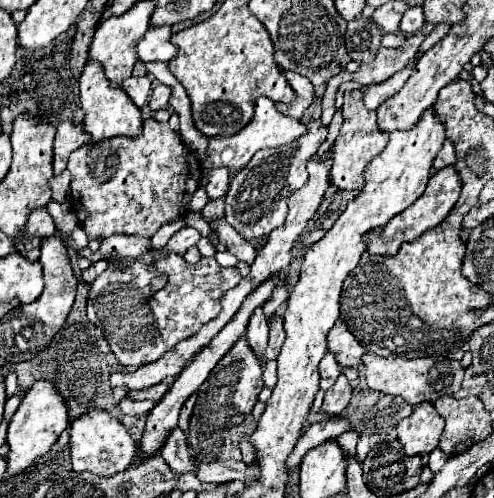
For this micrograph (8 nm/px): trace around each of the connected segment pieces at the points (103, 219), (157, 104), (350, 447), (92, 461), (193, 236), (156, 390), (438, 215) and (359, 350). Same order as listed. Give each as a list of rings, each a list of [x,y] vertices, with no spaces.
[[[154,118],[144,120],[142,134],[134,138],[116,136],[102,142],[88,142],[86,146],[74,150],[68,160],[68,170],[72,172],[70,206],[76,210],[80,226],[86,230],[88,238],[108,238],[114,234],[154,236],[162,224],[178,220],[186,212],[180,204],[186,206],[190,202],[202,178],[198,158],[180,142],[168,122],[160,124]]]
[[[158,84],[158,86],[154,86],[152,88],[152,94],[150,94],[150,102],[148,102],[148,106],[150,106],[150,110],[162,110],[162,108],[166,108],[168,106],[168,98],[170,98],[170,88],[168,86],[164,86],[164,84]]]
[[[345,432],[336,438],[341,448],[350,456],[356,456],[356,446],[359,440],[360,434],[358,432]]]
[[[94,408],[70,424],[70,446],[72,446],[72,466],[74,472],[94,472],[98,476],[112,476],[130,466],[136,452],[134,438],[124,428],[124,424],[110,412]]]
[[[184,228],[184,230],[180,230],[178,234],[174,234],[172,238],[170,238],[170,242],[168,242],[168,246],[166,248],[174,248],[174,252],[178,252],[178,254],[184,254],[190,246],[194,246],[196,242],[200,240],[200,232],[196,230],[196,228]]]
[[[160,382],[160,384],[152,386],[152,388],[146,388],[146,390],[131,390],[128,392],[127,396],[139,401],[154,400],[154,402],[160,402],[162,396],[164,396],[168,390],[170,390],[170,386],[168,386],[166,382]]]
[[[446,166],[446,168],[438,170],[430,178],[430,182],[426,186],[426,192],[410,208],[406,208],[402,214],[396,214],[384,228],[376,228],[366,236],[368,252],[370,254],[382,254],[382,256],[394,256],[404,242],[416,240],[422,232],[432,230],[434,226],[438,226],[450,214],[454,204],[458,202],[460,190],[462,190],[462,180],[460,180],[458,172],[454,170],[454,166]]]
[[[336,322],[334,328],[328,332],[328,350],[336,356],[340,366],[356,368],[362,362],[362,354],[366,352],[362,344],[350,334],[344,322]]]

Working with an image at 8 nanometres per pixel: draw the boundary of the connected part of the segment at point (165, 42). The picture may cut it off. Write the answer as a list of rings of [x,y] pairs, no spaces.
[[[152,26],[138,44],[138,58],[142,62],[168,62],[178,48],[170,42],[170,26]]]

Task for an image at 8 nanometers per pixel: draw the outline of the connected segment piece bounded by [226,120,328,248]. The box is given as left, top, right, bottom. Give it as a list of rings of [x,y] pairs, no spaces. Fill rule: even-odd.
[[[320,120],[312,122],[307,127],[306,136],[298,138],[298,142],[290,142],[276,150],[266,148],[258,152],[250,160],[250,166],[246,166],[246,170],[240,170],[232,178],[226,194],[226,220],[254,248],[266,242],[274,228],[284,224],[288,196],[306,184],[306,162],[312,154],[316,154],[316,150],[327,136],[328,126],[324,126]]]

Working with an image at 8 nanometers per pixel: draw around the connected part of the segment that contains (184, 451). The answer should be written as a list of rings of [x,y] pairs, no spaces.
[[[172,430],[170,432],[170,438],[166,440],[166,446],[162,448],[160,456],[170,464],[170,468],[178,474],[182,472],[194,472],[196,466],[194,466],[194,458],[190,456],[188,452],[188,444],[186,444],[186,438],[182,434],[182,430]]]

